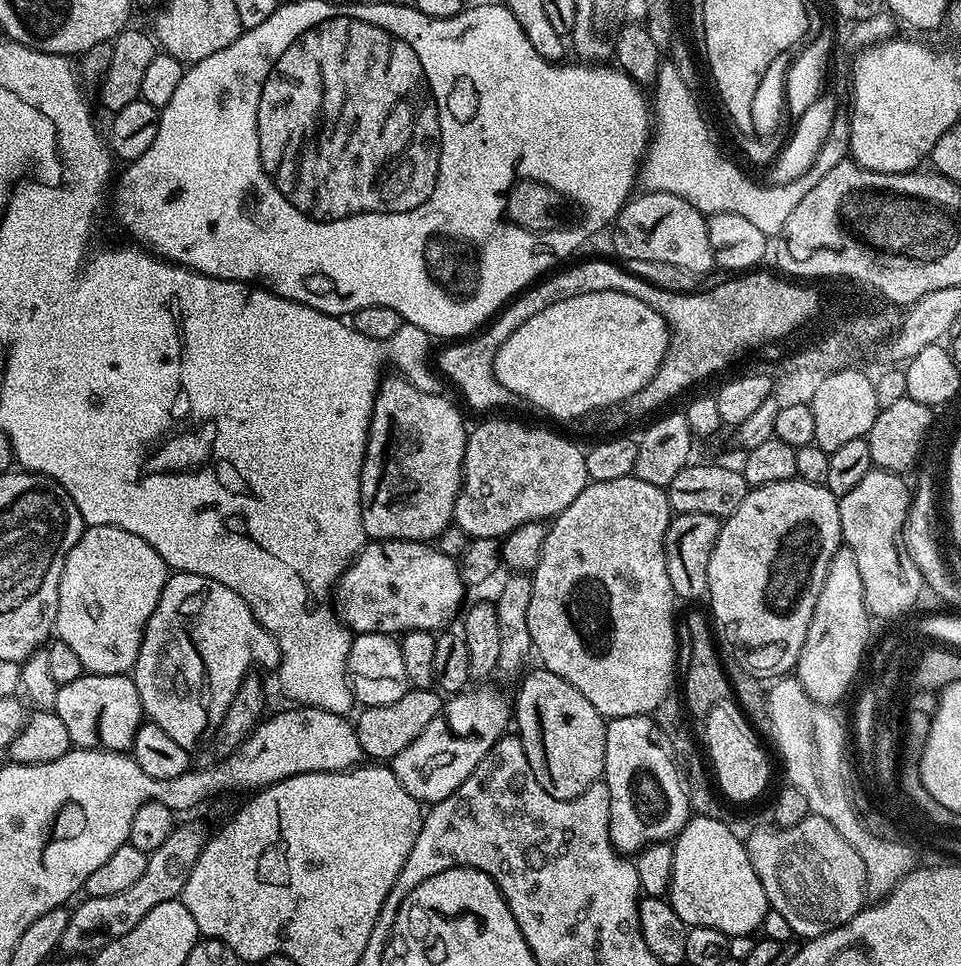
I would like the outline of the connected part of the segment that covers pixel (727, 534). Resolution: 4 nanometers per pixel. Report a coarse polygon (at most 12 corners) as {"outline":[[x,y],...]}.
{"outline":[[797,478],[721,523],[706,601],[756,678],[795,669],[840,501]]}

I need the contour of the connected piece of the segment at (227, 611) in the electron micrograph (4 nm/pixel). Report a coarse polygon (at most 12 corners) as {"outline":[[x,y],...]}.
{"outline":[[172,572],[130,675],[196,750],[275,638],[230,586]]}

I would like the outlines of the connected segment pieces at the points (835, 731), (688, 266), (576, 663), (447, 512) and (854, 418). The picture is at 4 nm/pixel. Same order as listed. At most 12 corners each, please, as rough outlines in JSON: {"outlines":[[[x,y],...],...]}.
{"outlines":[[[795,675],[768,697],[787,783],[826,818],[883,898],[917,867],[913,845],[856,813],[844,733]],[[641,191],[616,216],[621,261],[713,271],[705,213]],[[591,481],[531,573],[539,663],[606,718],[673,691],[667,491]],[[380,381],[360,475],[369,541],[453,523],[469,429]],[[860,366],[822,379],[814,442],[833,452],[867,437],[875,379]]]}

